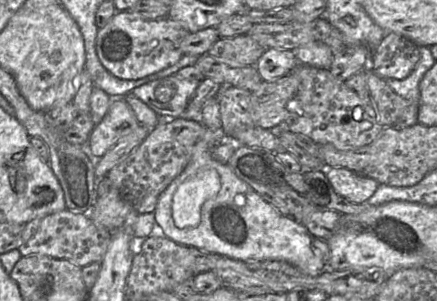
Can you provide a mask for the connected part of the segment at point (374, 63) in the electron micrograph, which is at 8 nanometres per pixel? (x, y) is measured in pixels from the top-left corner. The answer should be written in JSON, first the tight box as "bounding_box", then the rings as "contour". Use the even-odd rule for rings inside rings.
{"bounding_box":[368,32,419,79],"contour":[[[390,32],[373,52],[368,68],[384,79],[404,79],[415,69],[419,59],[419,45]]]}

